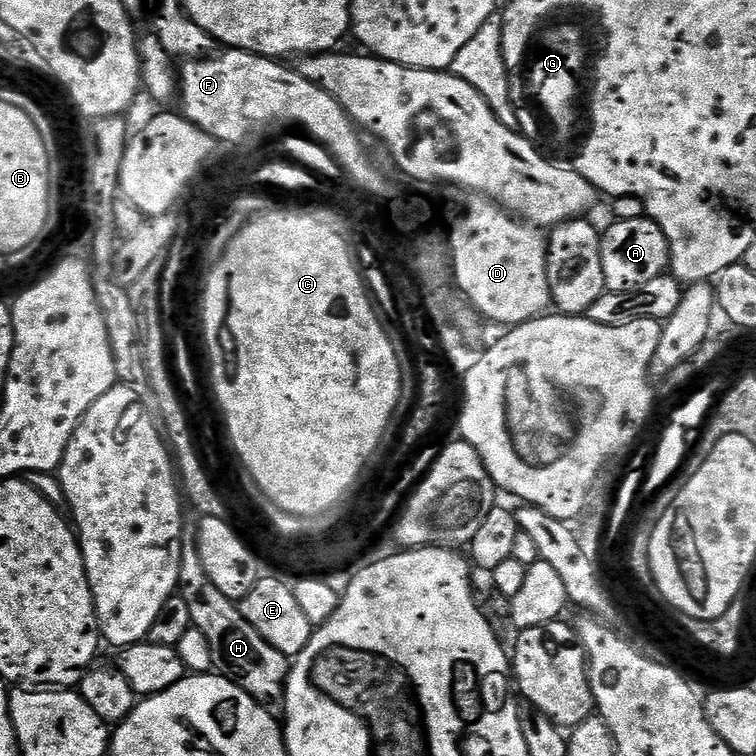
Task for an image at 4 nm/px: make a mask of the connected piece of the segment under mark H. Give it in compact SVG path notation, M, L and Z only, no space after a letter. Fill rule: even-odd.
M185 535L180 545L180 587L178 594L190 606L192 627L206 634L206 642L210 642L210 654L214 654L213 669L219 675L233 680L239 688L246 690L250 698L254 698L265 706L283 701L284 691L288 683L290 671L289 657L283 656L246 618L242 618L240 605L235 600L226 598L214 582L210 582L210 574L206 574L206 566L202 564L202 554L196 545L195 535Z

